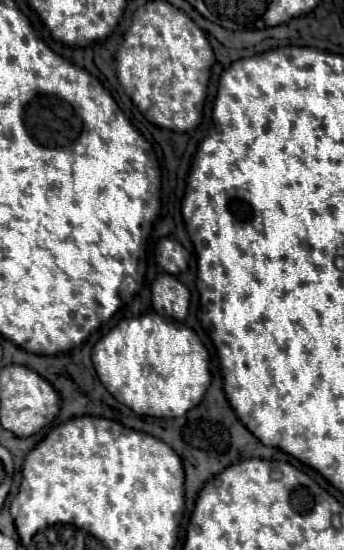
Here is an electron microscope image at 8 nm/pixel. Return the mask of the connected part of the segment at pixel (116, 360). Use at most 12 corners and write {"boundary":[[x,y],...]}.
{"boundary":[[153,312],[93,348],[103,386],[183,416],[211,382],[197,334]]}

